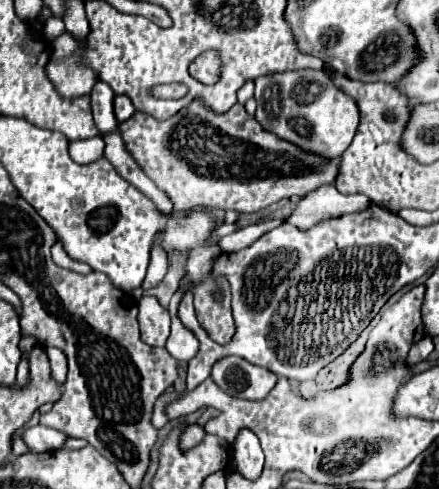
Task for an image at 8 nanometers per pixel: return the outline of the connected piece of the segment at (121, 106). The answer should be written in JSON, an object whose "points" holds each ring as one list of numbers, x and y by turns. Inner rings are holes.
{"points":[[116,96,114,98,114,114,116,114,118,122,124,122,134,114,134,106,128,96]]}

